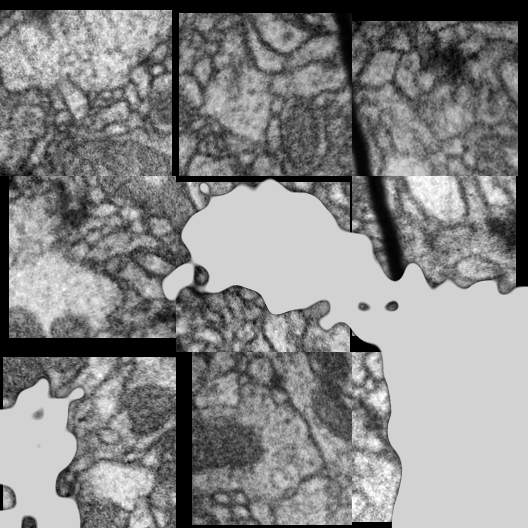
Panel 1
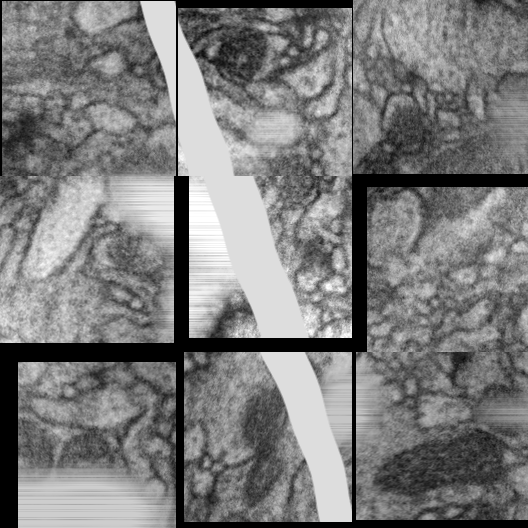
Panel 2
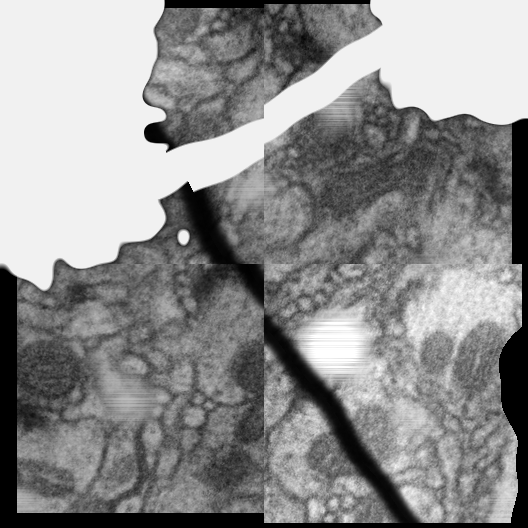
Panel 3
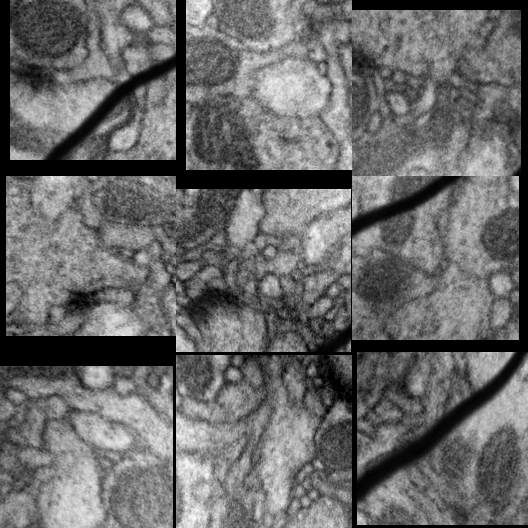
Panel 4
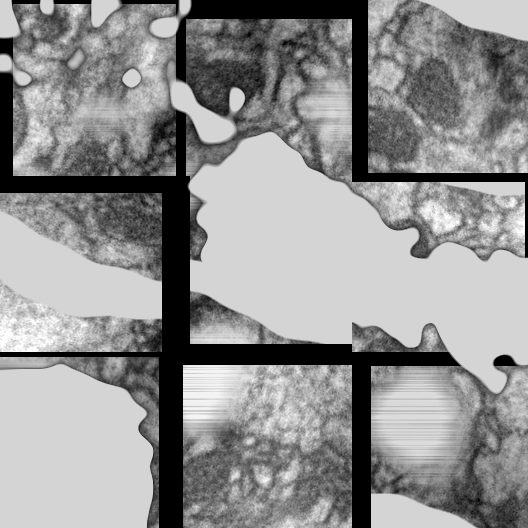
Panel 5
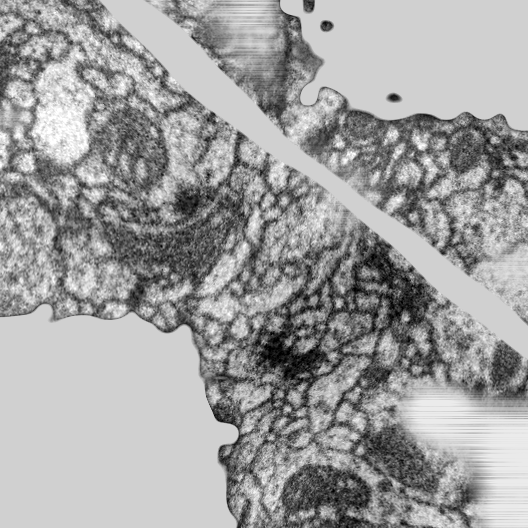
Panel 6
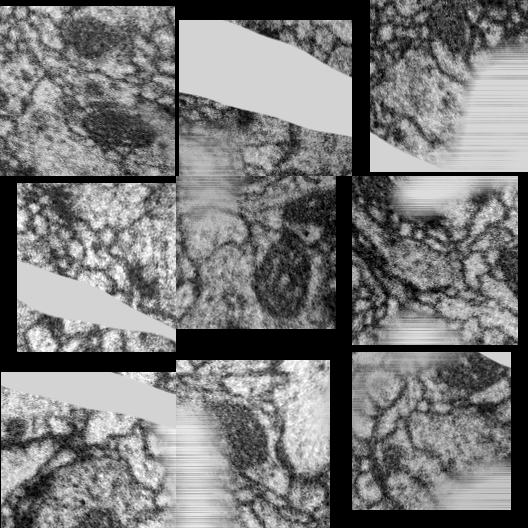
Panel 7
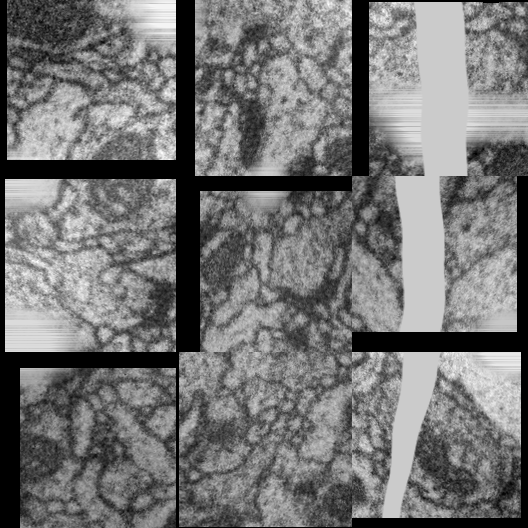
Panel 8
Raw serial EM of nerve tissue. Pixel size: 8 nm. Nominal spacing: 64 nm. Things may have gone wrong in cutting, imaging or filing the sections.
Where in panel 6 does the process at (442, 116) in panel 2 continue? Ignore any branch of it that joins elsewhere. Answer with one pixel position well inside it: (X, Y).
(419, 138)

